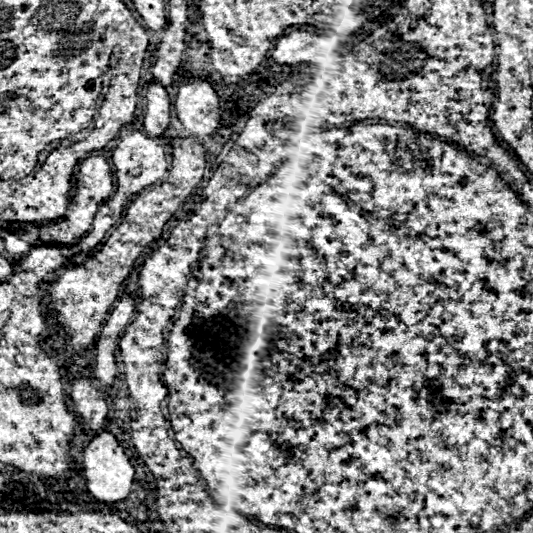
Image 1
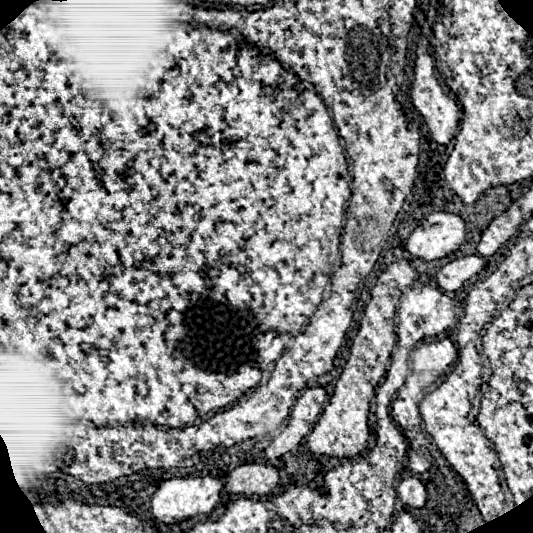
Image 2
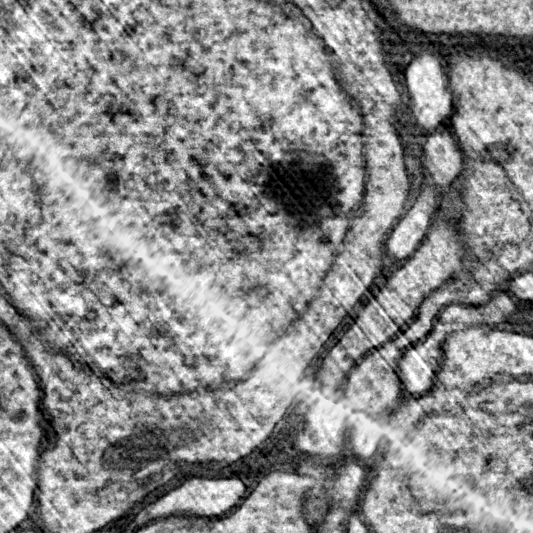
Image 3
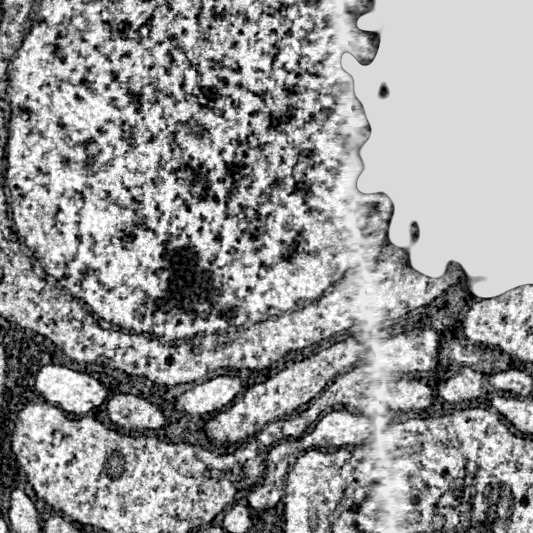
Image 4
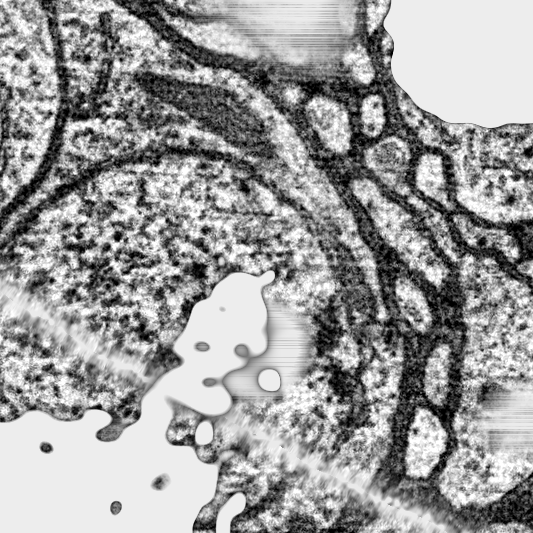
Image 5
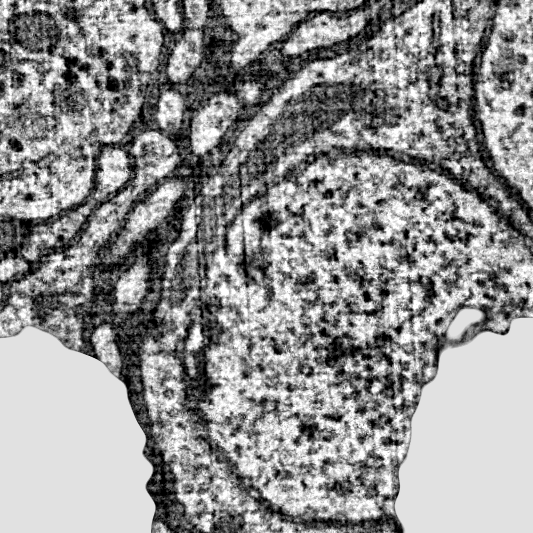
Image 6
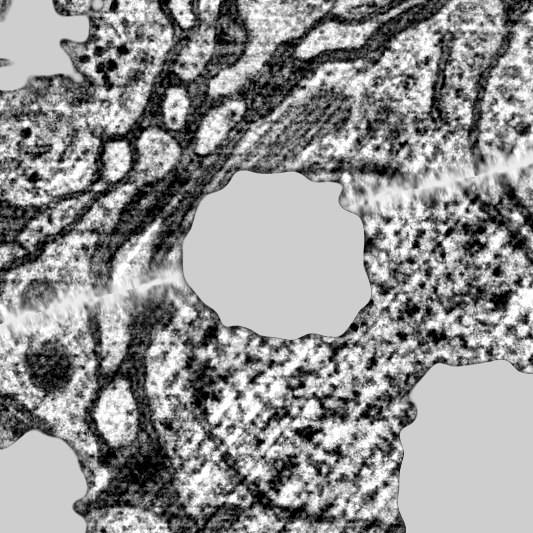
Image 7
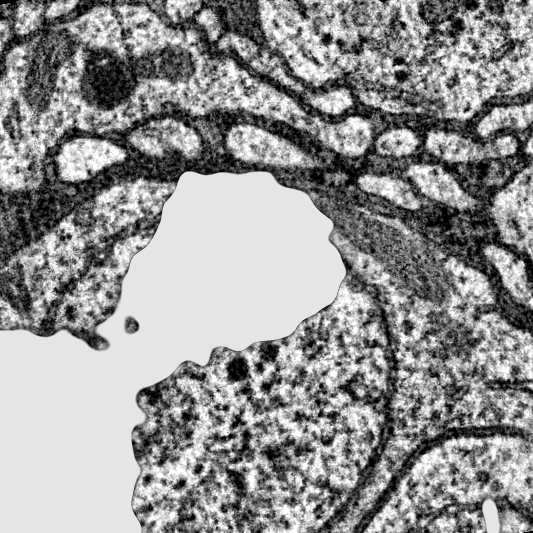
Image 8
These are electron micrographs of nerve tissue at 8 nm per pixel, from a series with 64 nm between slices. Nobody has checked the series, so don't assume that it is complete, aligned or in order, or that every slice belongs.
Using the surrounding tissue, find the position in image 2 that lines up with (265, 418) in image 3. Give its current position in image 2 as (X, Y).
(394, 192)

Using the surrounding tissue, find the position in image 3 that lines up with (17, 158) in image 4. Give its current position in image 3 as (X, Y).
(210, 1)

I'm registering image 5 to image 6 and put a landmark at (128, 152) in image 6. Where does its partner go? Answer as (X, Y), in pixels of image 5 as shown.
(412, 156)

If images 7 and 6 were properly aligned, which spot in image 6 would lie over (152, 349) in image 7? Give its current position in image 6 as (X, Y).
(151, 359)

